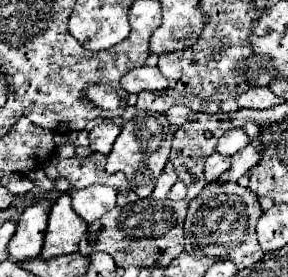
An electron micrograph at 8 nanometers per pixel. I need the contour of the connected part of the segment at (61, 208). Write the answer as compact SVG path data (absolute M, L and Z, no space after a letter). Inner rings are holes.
M61 194L49 210L41 258L49 260L55 256L77 252L79 240L85 232L87 226L83 226L83 222L79 222L77 214L71 210L71 196Z

